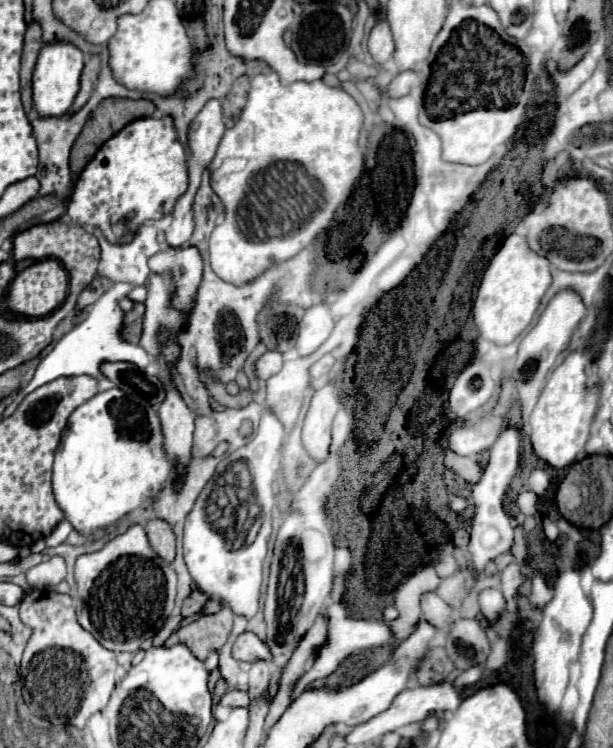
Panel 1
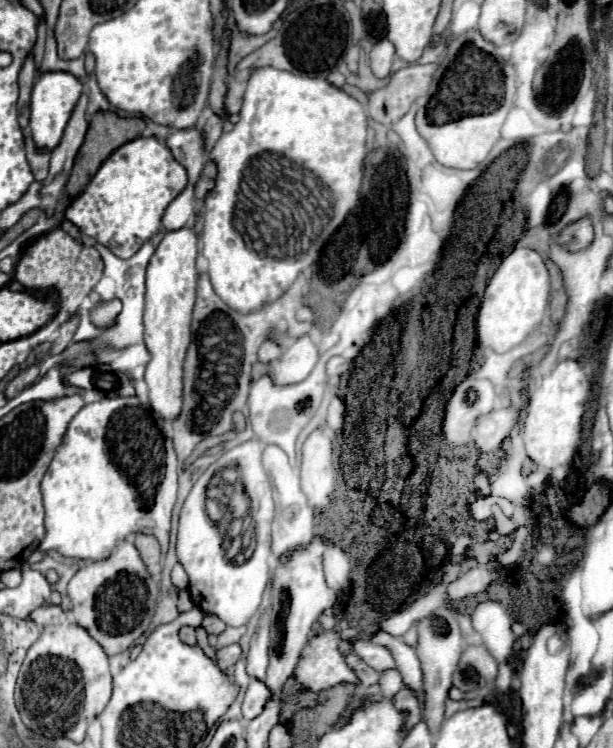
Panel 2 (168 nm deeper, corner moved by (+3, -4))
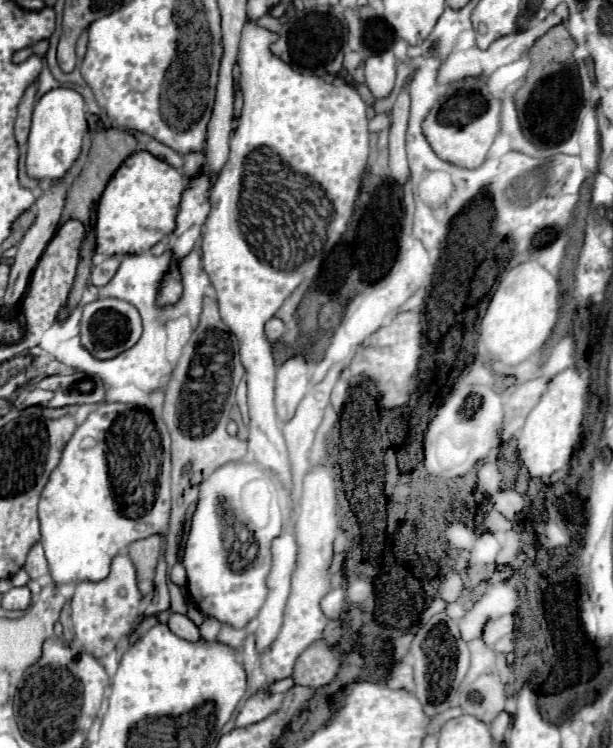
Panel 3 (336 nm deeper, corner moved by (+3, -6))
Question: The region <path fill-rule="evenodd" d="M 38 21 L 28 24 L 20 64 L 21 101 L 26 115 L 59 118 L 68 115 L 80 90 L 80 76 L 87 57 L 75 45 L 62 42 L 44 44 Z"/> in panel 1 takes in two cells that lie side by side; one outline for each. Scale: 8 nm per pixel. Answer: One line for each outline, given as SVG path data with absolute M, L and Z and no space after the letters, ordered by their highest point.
M33 21L31 24L28 24L22 49L20 94L24 112L26 112L28 116L33 114L34 109L32 101L32 74L37 63L37 58L39 57L39 52L44 43L43 40L41 40L41 30L42 28L38 21Z
M62 42L44 44L32 74L32 101L35 116L59 118L68 115L80 90L80 76L87 57L75 45Z

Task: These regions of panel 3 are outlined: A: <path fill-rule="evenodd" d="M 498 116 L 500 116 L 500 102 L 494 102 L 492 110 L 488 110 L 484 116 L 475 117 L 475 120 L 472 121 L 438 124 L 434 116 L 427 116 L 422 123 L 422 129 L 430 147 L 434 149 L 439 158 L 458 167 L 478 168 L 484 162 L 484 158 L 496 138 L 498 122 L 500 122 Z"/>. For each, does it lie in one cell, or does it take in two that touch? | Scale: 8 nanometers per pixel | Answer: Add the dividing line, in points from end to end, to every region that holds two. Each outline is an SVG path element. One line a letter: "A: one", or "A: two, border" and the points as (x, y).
A: one

